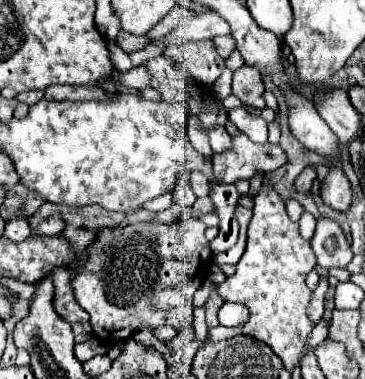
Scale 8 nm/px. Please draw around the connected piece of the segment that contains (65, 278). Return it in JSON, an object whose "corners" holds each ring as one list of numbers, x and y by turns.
{"corners":[[56,267,50,273,54,281,54,309,74,327,76,343,84,343,92,339,92,327,88,323,86,311,76,303,74,291,72,291,72,277,68,267]]}

